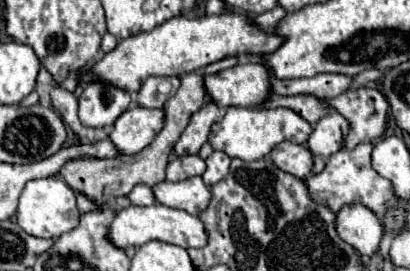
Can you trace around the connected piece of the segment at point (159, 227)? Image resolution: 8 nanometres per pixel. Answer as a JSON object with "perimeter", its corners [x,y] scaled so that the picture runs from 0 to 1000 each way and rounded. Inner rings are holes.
{"perimeter":[[[376,749],[366,764],[307,764],[293,771],[278,801],[278,815],[263,830],[263,867],[268,897],[278,897],[288,919],[307,919],[307,911],[341,911],[361,889],[400,889],[400,897],[420,897],[434,911],[498,911],[507,867],[498,852],[493,815],[478,793],[463,793],[454,779],[439,771],[420,771],[390,749]]]}

